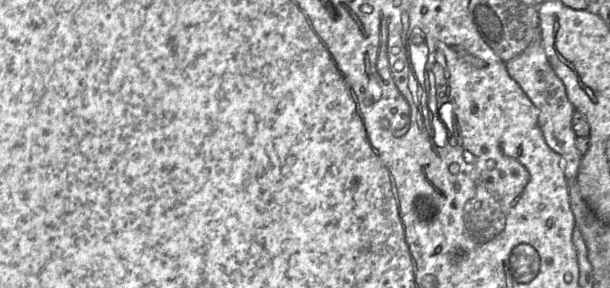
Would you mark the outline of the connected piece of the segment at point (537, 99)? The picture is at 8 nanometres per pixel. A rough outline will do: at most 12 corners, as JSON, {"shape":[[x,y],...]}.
{"shape":[[539,38],[505,62],[538,109],[547,145],[562,157],[568,185],[582,159],[575,108]]}

